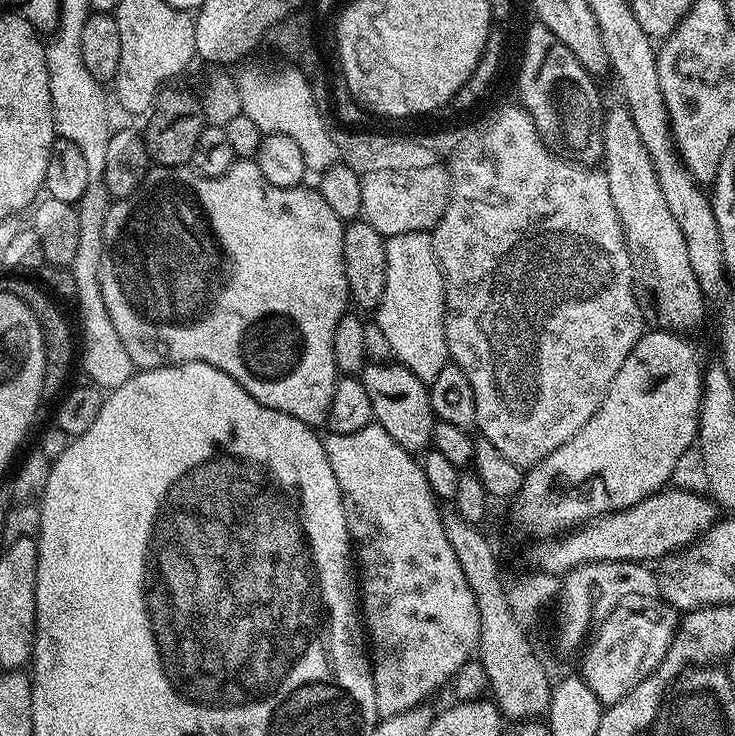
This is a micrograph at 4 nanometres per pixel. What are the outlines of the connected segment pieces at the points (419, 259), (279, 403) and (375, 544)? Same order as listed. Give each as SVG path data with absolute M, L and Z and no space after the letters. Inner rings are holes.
M431 231L411 232L387 237L386 246L386 290L382 290L382 302L374 309L374 323L386 334L390 342L395 363L401 364L414 378L429 385L450 362L444 329L444 279L434 254Z
M252 158L237 159L230 170L218 178L200 176L188 166L152 166L134 194L115 201L109 207L102 230L102 302L106 302L106 310L110 310L110 322L114 322L114 330L118 330L118 338L122 338L122 346L126 346L126 354L130 354L137 369L170 368L174 364L194 362L209 364L222 370L222 374L230 374L230 378L234 378L234 382L238 382L238 386L242 386L242 390L246 390L250 398L262 402L262 406L270 406L270 410L290 414L290 418L298 418L298 422L309 424L311 428L319 429L327 425L330 398L338 379L334 362L334 326L338 326L338 318L349 311L350 297L346 266L342 258L344 224L338 214L334 214L334 210L326 204L319 191L315 187L308 187L270 186L270 182L262 178L262 170L258 170L256 161Z
M375 422L354 434L328 432L323 442L326 462L330 462L330 470L334 470L342 494L348 538L358 565L359 605L370 645L376 715L383 718L402 714L425 703L431 692L451 681L458 666L473 659L480 642L478 602L462 574L462 566L458 566L458 558L454 558L450 542L446 542L441 509L432 508L434 497L421 461L398 446L398 442Z

